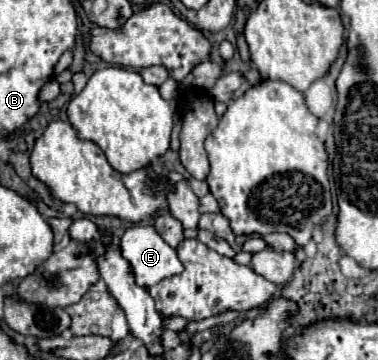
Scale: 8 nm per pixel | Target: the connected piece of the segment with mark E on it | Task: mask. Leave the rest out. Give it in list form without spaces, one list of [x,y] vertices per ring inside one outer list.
[[[152,225],[128,227],[120,239],[120,253],[130,263],[136,283],[144,289],[184,271],[176,251]]]

